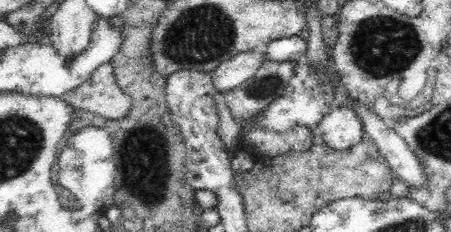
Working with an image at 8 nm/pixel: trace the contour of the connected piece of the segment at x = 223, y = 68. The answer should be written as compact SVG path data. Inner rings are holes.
M262 49L244 51L229 61L220 63L219 67L209 73L215 92L228 94L253 77L258 67L263 65L263 55Z

